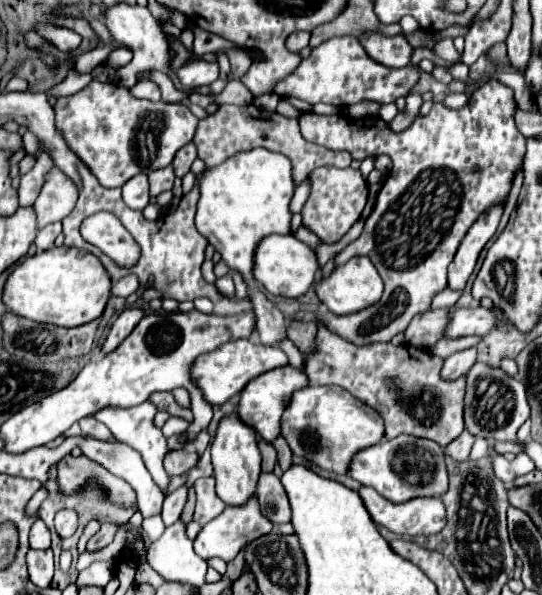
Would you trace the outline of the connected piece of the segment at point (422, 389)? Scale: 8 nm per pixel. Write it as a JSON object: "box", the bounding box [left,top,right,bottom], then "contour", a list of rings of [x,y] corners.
{"box":[304,326,466,448],"contour":[[[318,326],[316,352],[306,356],[304,372],[312,386],[340,386],[366,406],[374,408],[384,420],[386,440],[398,434],[410,434],[434,440],[444,448],[464,430],[462,400],[466,384],[464,376],[454,382],[444,382],[440,378],[442,362],[442,358],[432,356],[428,350],[408,344],[394,348],[390,342],[380,342],[358,348]]]}

